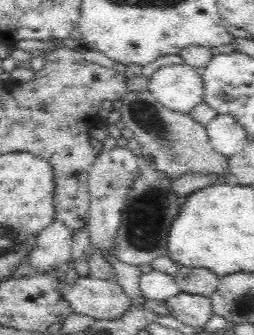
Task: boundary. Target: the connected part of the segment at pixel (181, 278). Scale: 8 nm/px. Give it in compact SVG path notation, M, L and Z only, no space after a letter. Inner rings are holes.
M182 266L175 276L182 292L209 297L219 285L219 275L208 268Z

